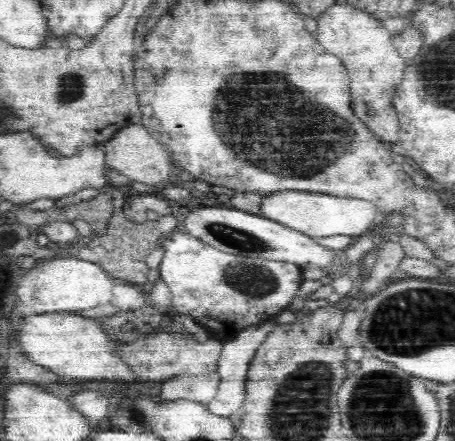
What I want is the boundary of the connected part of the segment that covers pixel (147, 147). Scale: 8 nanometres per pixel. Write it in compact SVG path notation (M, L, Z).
M141 122L126 123L125 126L114 130L104 143L106 167L126 175L130 182L159 186L169 181L172 158L164 145L152 138L150 131L146 126L142 126Z

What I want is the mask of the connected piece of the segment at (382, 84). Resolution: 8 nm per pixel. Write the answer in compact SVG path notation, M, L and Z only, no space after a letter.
M347 2L330 6L321 12L316 20L317 30L314 35L318 42L328 52L339 56L350 72L360 70L360 76L352 78L350 82L352 104L356 106L356 114L360 114L360 118L364 118L364 122L372 126L371 131L385 141L385 144L397 142L400 124L393 102L394 86L400 84L408 63L394 48L392 34L384 27L382 20Z

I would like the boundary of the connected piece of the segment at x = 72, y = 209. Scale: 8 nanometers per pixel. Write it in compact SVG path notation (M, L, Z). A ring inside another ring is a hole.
M107 188L102 189L90 200L66 205L63 208L54 205L48 210L32 210L25 207L18 210L18 220L32 229L36 229L42 222L71 223L74 220L84 220L90 224L92 236L96 237L103 237L107 233L112 216L114 216L114 204Z

